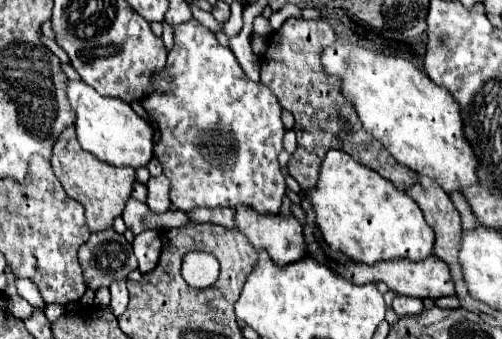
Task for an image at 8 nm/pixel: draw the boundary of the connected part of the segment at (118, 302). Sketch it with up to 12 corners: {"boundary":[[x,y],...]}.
{"boundary":[[126,280],[110,284],[110,308],[120,316],[128,306]]}

